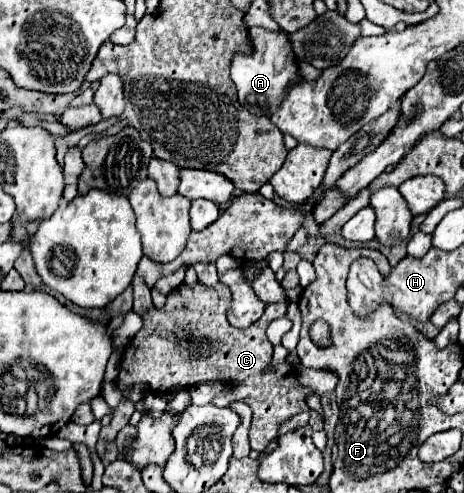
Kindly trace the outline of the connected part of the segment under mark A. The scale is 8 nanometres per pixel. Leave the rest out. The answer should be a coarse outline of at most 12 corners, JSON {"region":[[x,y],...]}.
{"region":[[250,28],[234,56],[238,102],[270,116],[298,78],[286,32]]}

